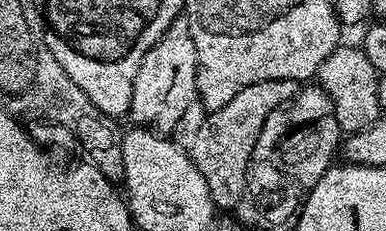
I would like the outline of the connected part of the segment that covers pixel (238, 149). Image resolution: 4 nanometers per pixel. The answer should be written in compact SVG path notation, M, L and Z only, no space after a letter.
M294 79L257 81L257 85L249 85L249 89L241 89L241 93L237 93L229 105L221 105L221 109L208 114L189 154L201 177L205 177L205 185L209 185L209 197L213 197L216 208L234 209L241 201L247 184L249 161L253 157L253 145L257 145L257 137L269 113L273 113L273 109L282 103L289 102L299 89L300 84Z

